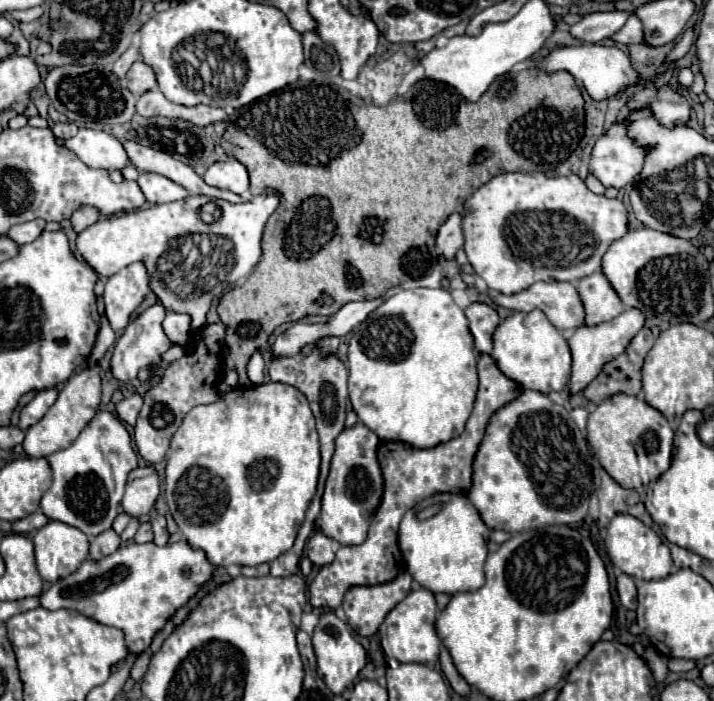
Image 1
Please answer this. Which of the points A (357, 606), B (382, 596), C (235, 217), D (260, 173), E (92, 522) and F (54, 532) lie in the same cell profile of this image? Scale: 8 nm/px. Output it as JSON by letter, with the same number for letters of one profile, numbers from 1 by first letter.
{"A":1,"B":1,"C":2,"D":3,"E":4,"F":5}

